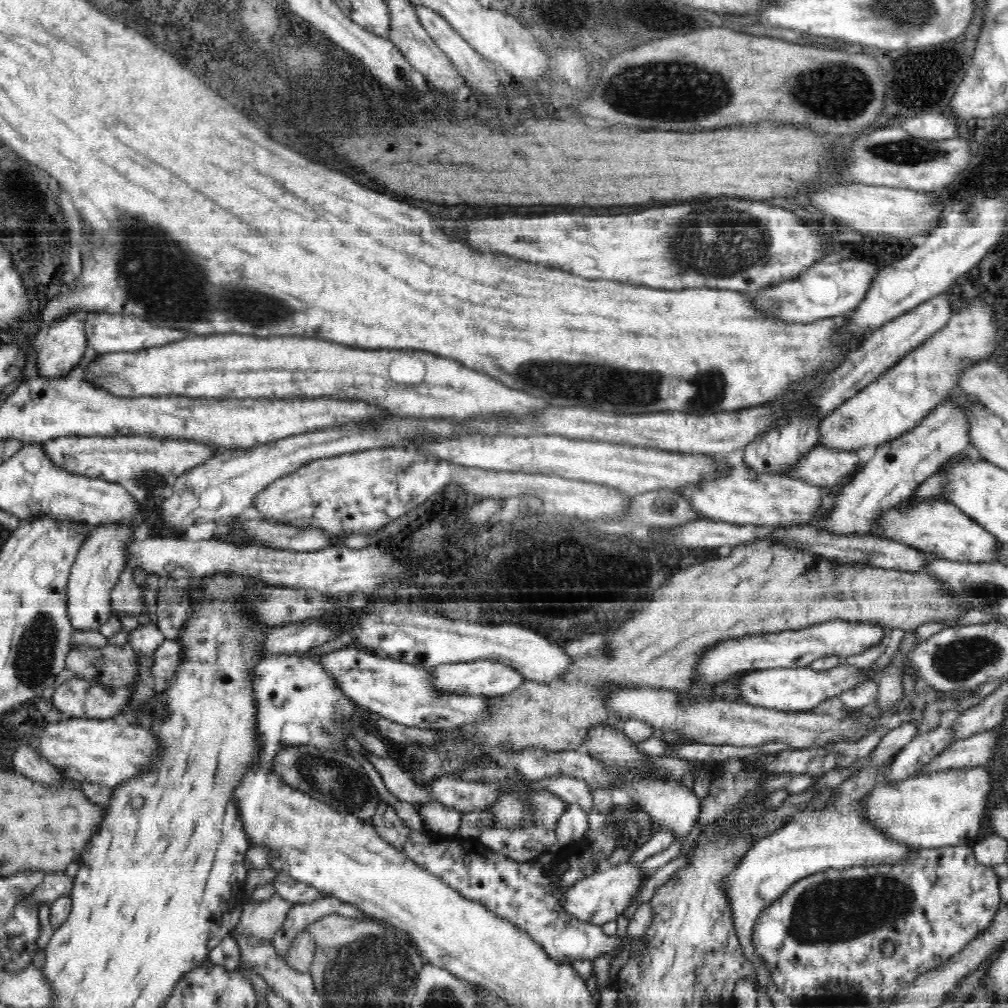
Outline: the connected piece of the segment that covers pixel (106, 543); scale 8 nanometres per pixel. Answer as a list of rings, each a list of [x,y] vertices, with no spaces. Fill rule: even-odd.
[[[101,526],[96,527],[91,538],[80,547],[67,586],[67,613],[74,631],[98,632],[98,628],[114,615],[111,590],[116,586],[120,574],[127,565],[125,542],[130,539],[134,539],[134,532],[128,527]]]

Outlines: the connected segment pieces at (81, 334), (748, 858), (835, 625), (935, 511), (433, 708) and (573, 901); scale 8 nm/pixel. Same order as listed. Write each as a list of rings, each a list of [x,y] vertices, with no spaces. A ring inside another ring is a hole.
[[[80,311],[78,314],[68,315],[66,318],[61,319],[59,323],[52,324],[52,327],[45,331],[43,337],[37,342],[37,370],[39,372],[38,375],[45,382],[50,382],[52,379],[59,379],[60,377],[64,379],[64,376],[68,376],[68,372],[72,372],[79,366],[84,356],[88,353],[89,344],[87,343],[84,327],[87,314],[87,311]]]
[[[913,721],[901,723],[898,727],[890,730],[868,756],[868,760],[859,762],[860,768],[857,768],[857,771],[851,777],[841,781],[840,786],[835,788],[831,803],[828,803],[822,810],[796,811],[789,817],[786,824],[783,824],[769,836],[757,839],[738,863],[726,874],[721,888],[725,891],[725,898],[729,900],[733,924],[744,955],[759,974],[758,988],[760,991],[768,990],[767,986],[772,985],[772,977],[769,976],[768,968],[762,967],[762,964],[754,958],[753,944],[750,938],[752,937],[755,920],[764,909],[774,903],[775,900],[780,899],[780,896],[792,884],[796,884],[798,880],[802,880],[806,876],[812,876],[812,874],[818,874],[818,872],[824,872],[824,870],[830,870],[830,868],[846,870],[846,868],[852,868],[852,866],[861,866],[862,868],[864,866],[880,866],[880,864],[896,866],[896,864],[904,862],[906,858],[910,858],[910,854],[914,854],[915,848],[912,845],[888,837],[883,829],[880,829],[866,816],[866,800],[870,798],[876,784],[884,780],[885,777],[882,772],[887,770],[888,764],[891,764],[902,748],[908,745],[917,735],[918,727]]]
[[[831,620],[813,624],[812,626],[800,630],[788,630],[772,634],[772,636],[744,636],[734,640],[724,640],[714,646],[710,646],[702,658],[698,660],[696,666],[696,676],[692,678],[692,683],[696,681],[716,682],[724,680],[731,673],[740,671],[740,668],[800,668],[807,667],[818,659],[828,656],[836,656],[842,660],[854,654],[864,652],[866,648],[880,644],[884,638],[895,638],[898,631],[888,628],[887,625],[863,621]]]
[[[920,502],[918,507],[912,507],[910,511],[900,511],[893,507],[884,512],[872,528],[872,534],[882,532],[894,542],[957,563],[1000,563],[1002,559],[1000,540],[950,502]]]
[[[344,646],[320,656],[318,662],[333,679],[333,682],[340,687],[343,695],[365,712],[376,712],[384,718],[389,718],[392,722],[403,724],[404,726],[415,726],[420,730],[441,730],[456,727],[457,725],[472,725],[473,722],[485,712],[485,706],[492,696],[474,695],[443,695],[442,698],[433,690],[433,685],[429,682],[430,672],[425,668],[420,668],[414,664],[400,662],[389,659],[383,655],[376,655],[368,650],[362,651],[357,647]]]
[[[636,862],[621,863],[615,867],[596,872],[588,879],[580,880],[564,892],[565,900],[560,902],[564,911],[586,923],[602,927],[614,918],[618,918],[634,898],[634,894],[644,886],[648,880],[648,871],[642,864]]]

